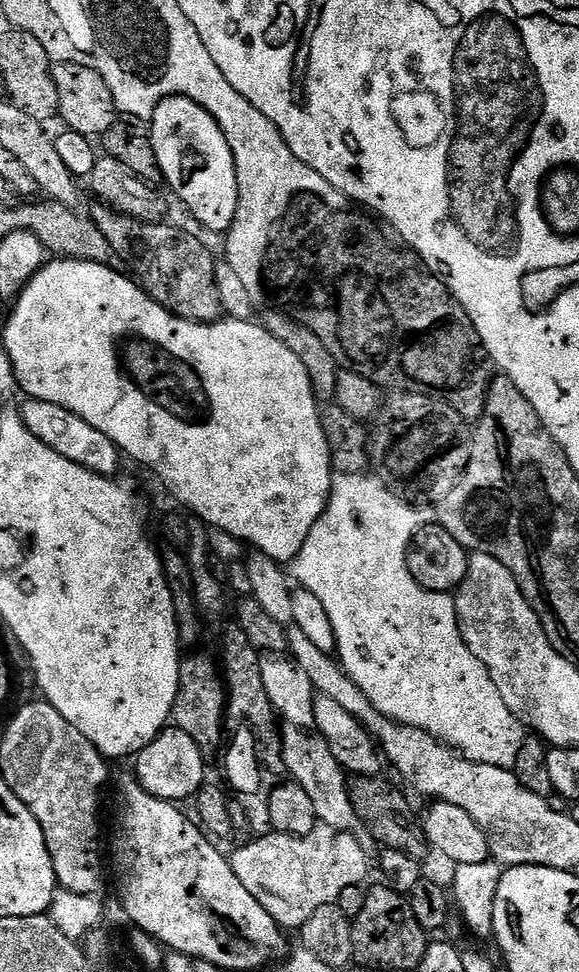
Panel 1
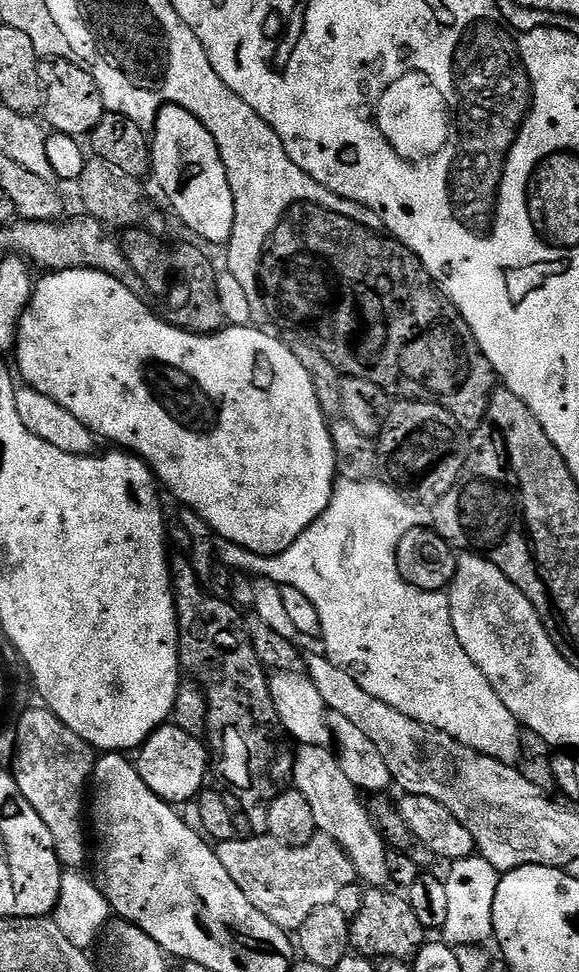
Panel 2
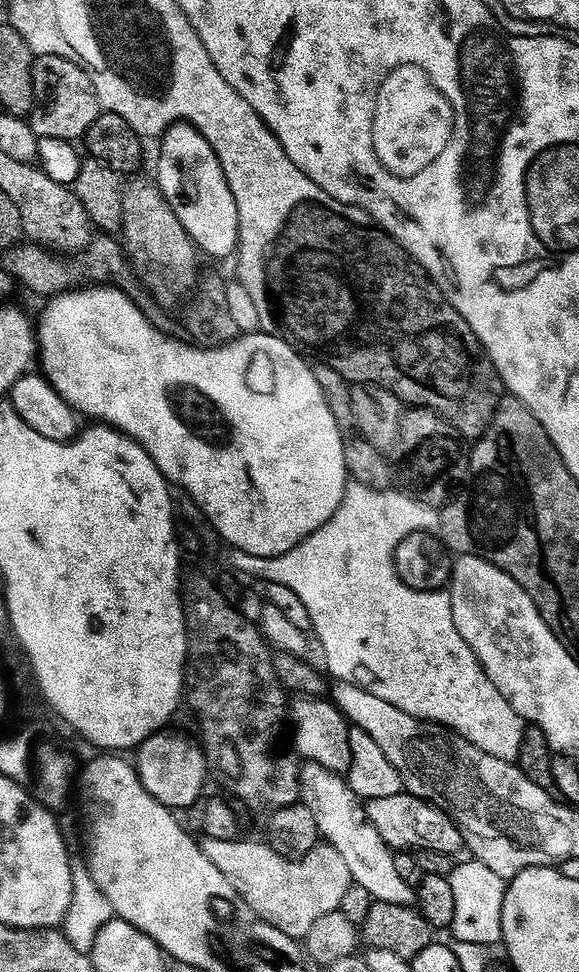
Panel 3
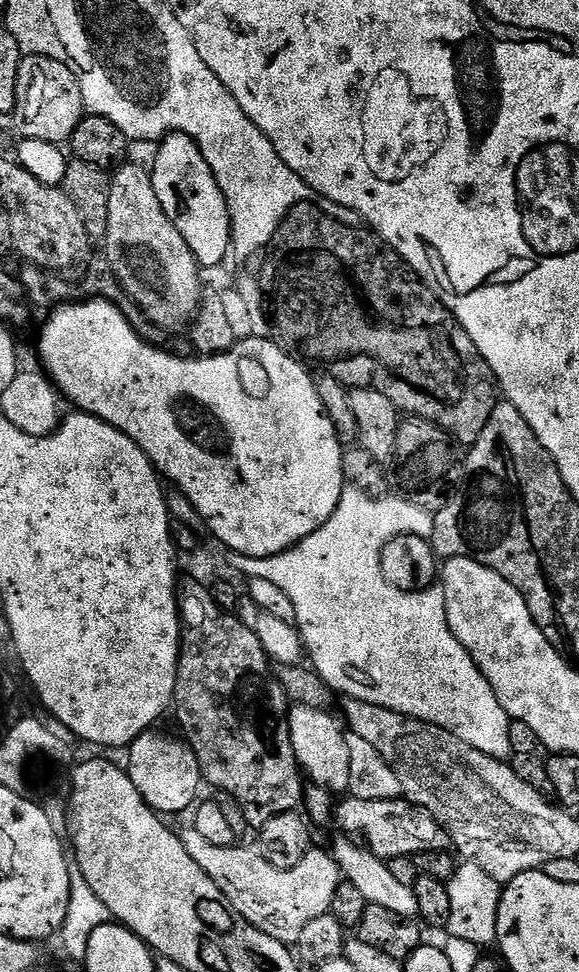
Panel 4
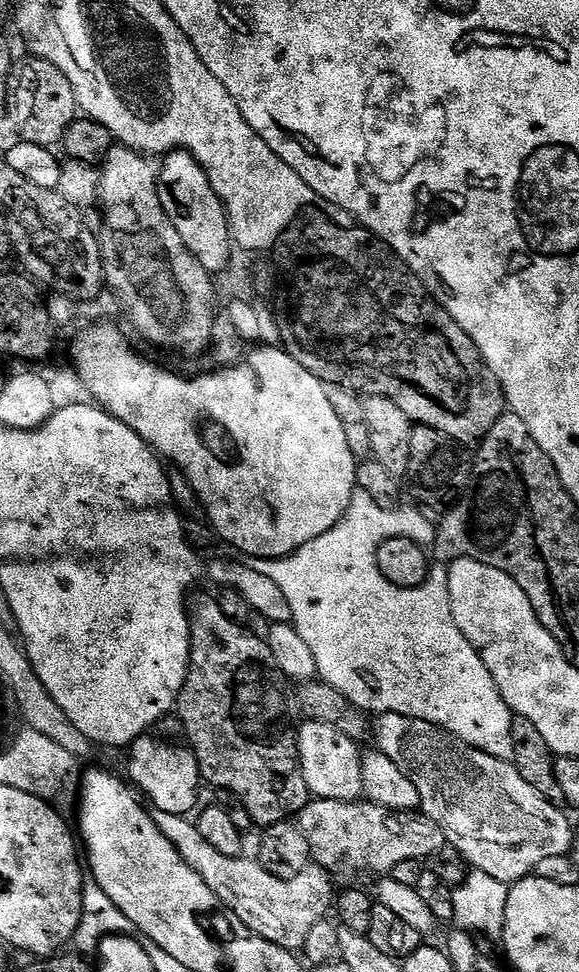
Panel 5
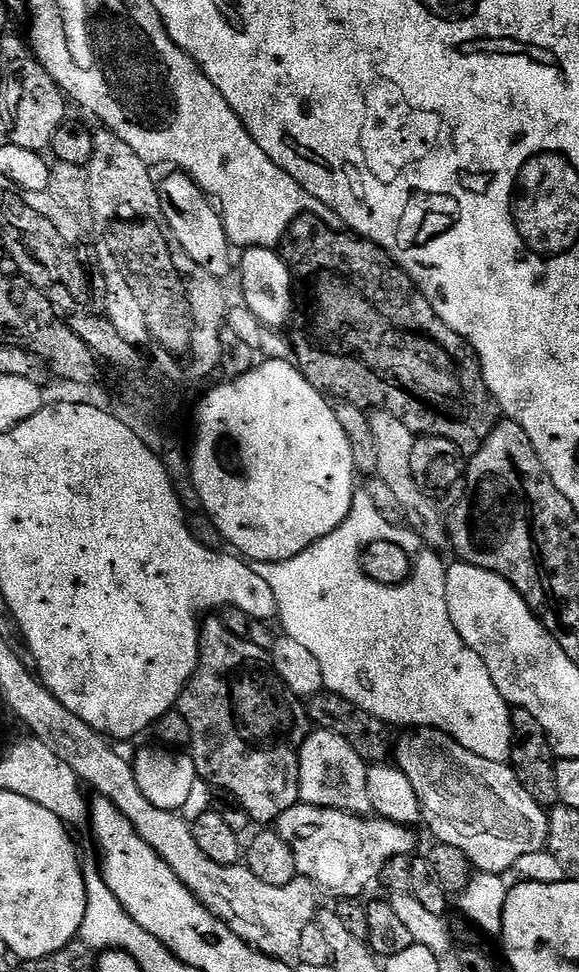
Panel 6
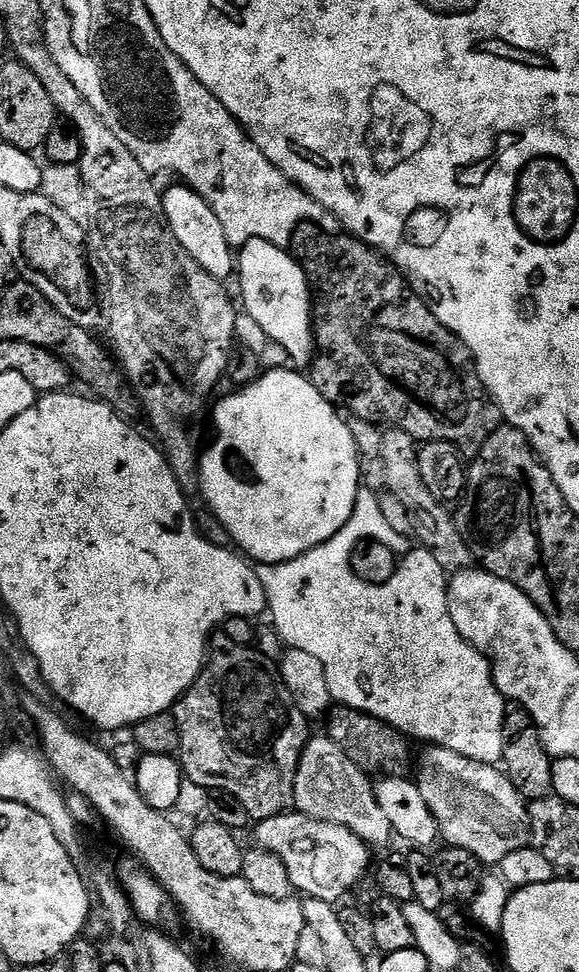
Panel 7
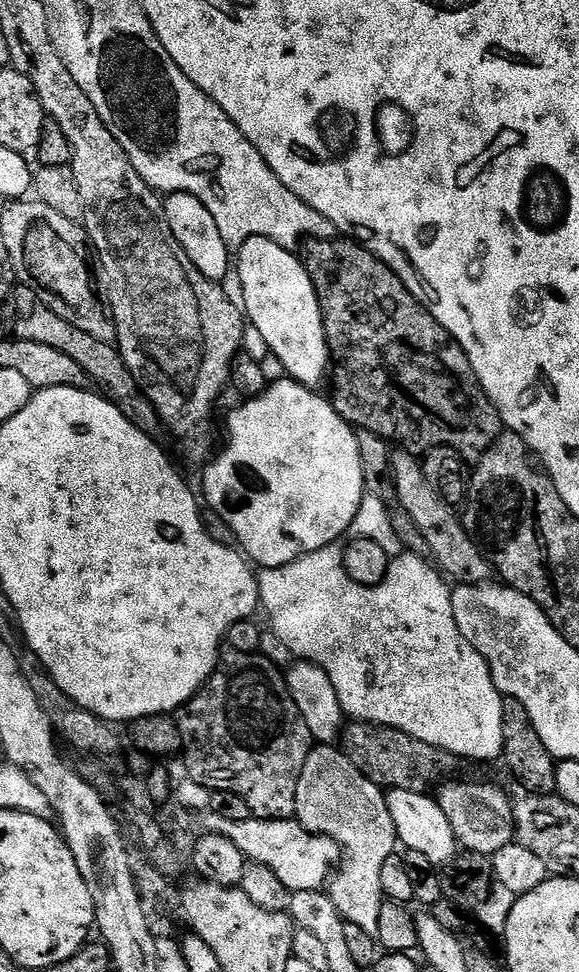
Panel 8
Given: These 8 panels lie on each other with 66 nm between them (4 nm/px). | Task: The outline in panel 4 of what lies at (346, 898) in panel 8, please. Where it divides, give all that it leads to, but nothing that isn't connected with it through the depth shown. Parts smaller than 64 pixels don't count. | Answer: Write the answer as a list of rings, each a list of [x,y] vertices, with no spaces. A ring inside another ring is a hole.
[[[296,706],[288,713],[290,738],[294,754],[303,773],[313,776],[317,785],[323,786],[333,794],[348,792],[350,786],[350,746],[346,728],[339,719],[332,717],[331,711],[310,706]]]

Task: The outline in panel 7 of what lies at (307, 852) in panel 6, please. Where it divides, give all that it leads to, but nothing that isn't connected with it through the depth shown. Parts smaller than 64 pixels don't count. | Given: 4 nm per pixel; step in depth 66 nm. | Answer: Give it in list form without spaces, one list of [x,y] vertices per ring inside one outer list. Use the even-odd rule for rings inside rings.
[[[289,810],[275,816],[259,821],[256,827],[255,843],[261,848],[270,850],[282,858],[286,865],[286,874],[290,874],[290,882],[297,893],[305,892],[305,897],[322,902],[330,902],[335,905],[359,882],[364,876],[364,871],[368,868],[368,852],[370,846],[358,834],[346,830],[346,826],[338,826],[334,822],[322,822],[310,818],[306,814],[295,810]]]

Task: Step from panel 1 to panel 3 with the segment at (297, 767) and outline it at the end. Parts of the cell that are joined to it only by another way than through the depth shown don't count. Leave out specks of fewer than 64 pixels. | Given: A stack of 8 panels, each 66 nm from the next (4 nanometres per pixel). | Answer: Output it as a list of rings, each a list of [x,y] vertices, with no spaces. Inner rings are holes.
[[[305,763],[300,768],[300,798],[314,814],[321,837],[346,861],[353,884],[363,886],[378,904],[412,906],[416,904],[416,888],[402,882],[394,866],[394,852],[368,823],[368,814],[360,797],[350,790],[347,779],[339,772],[331,772],[321,764]]]

